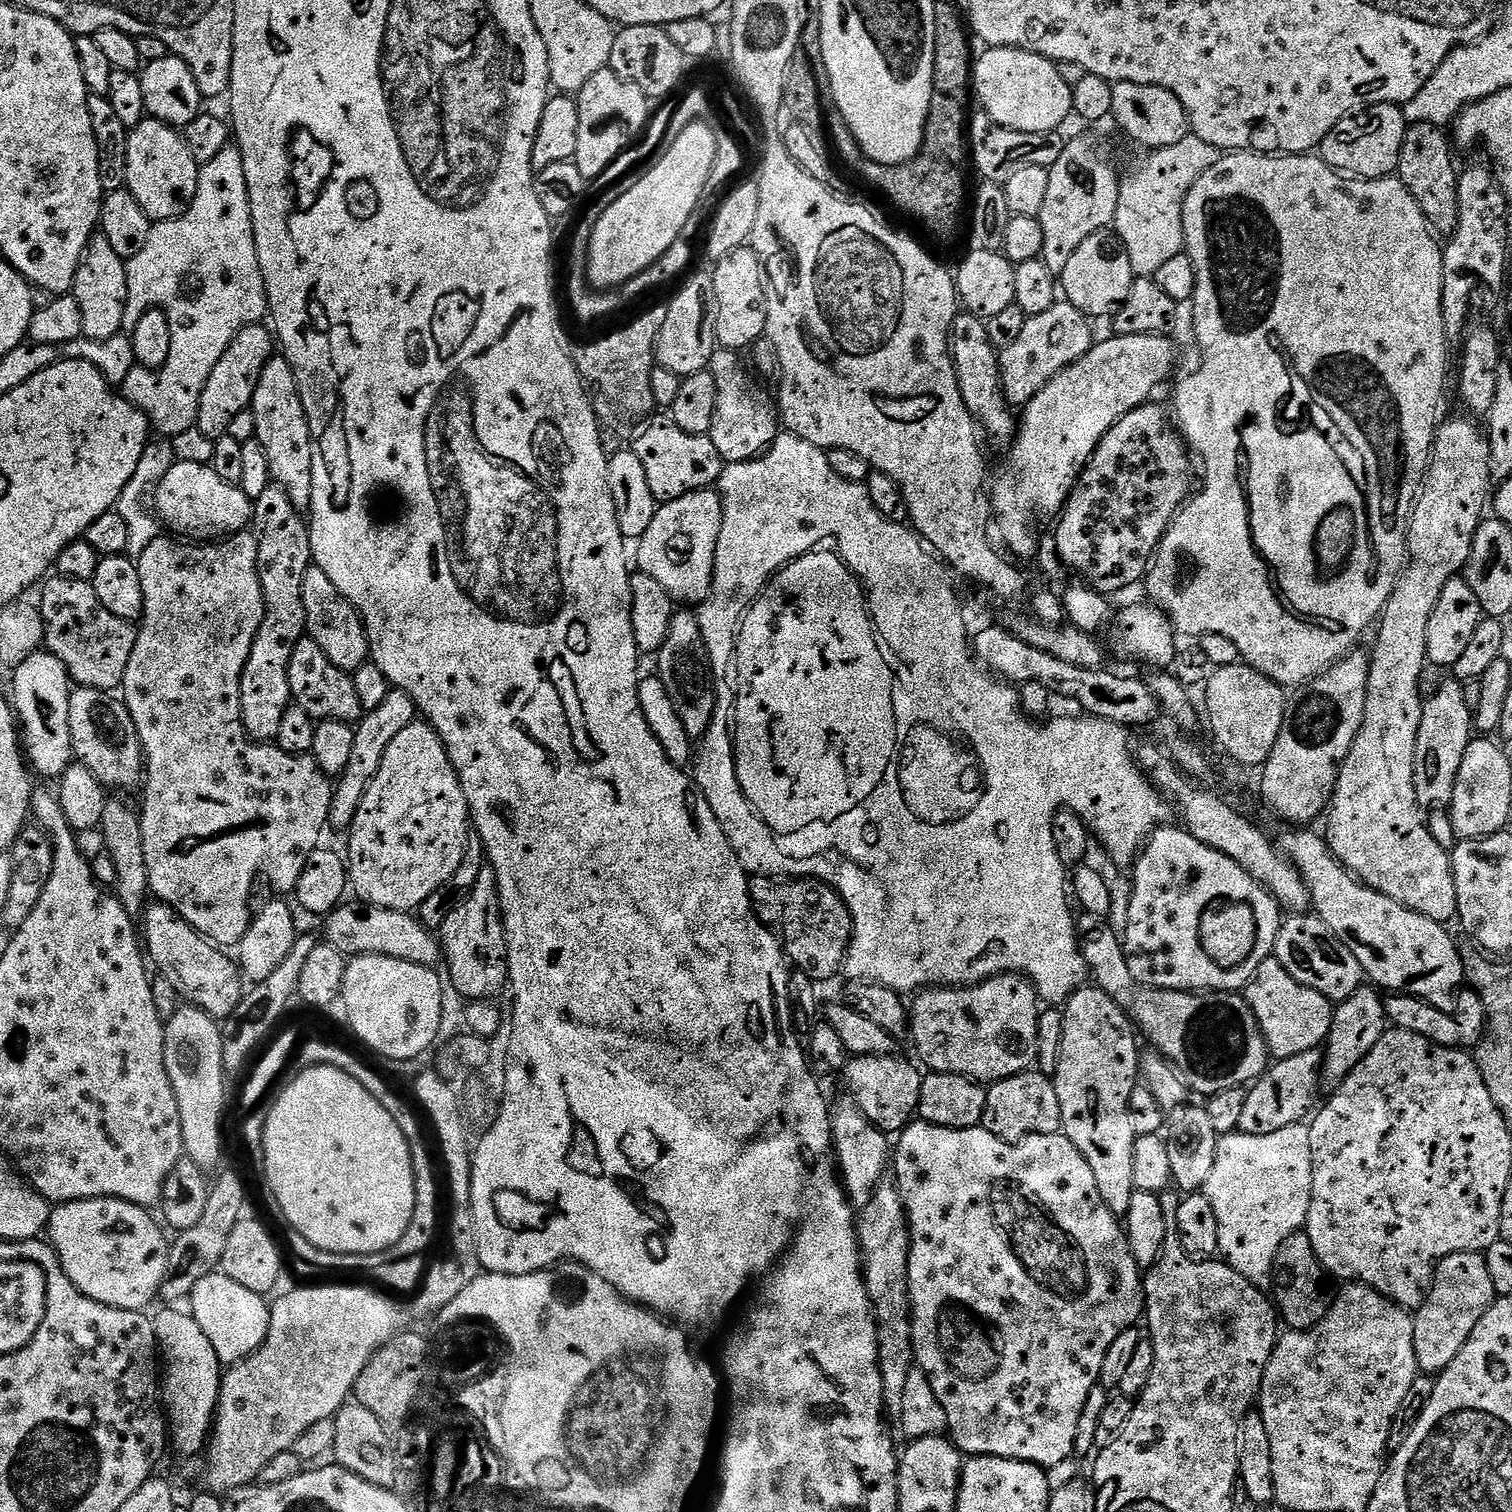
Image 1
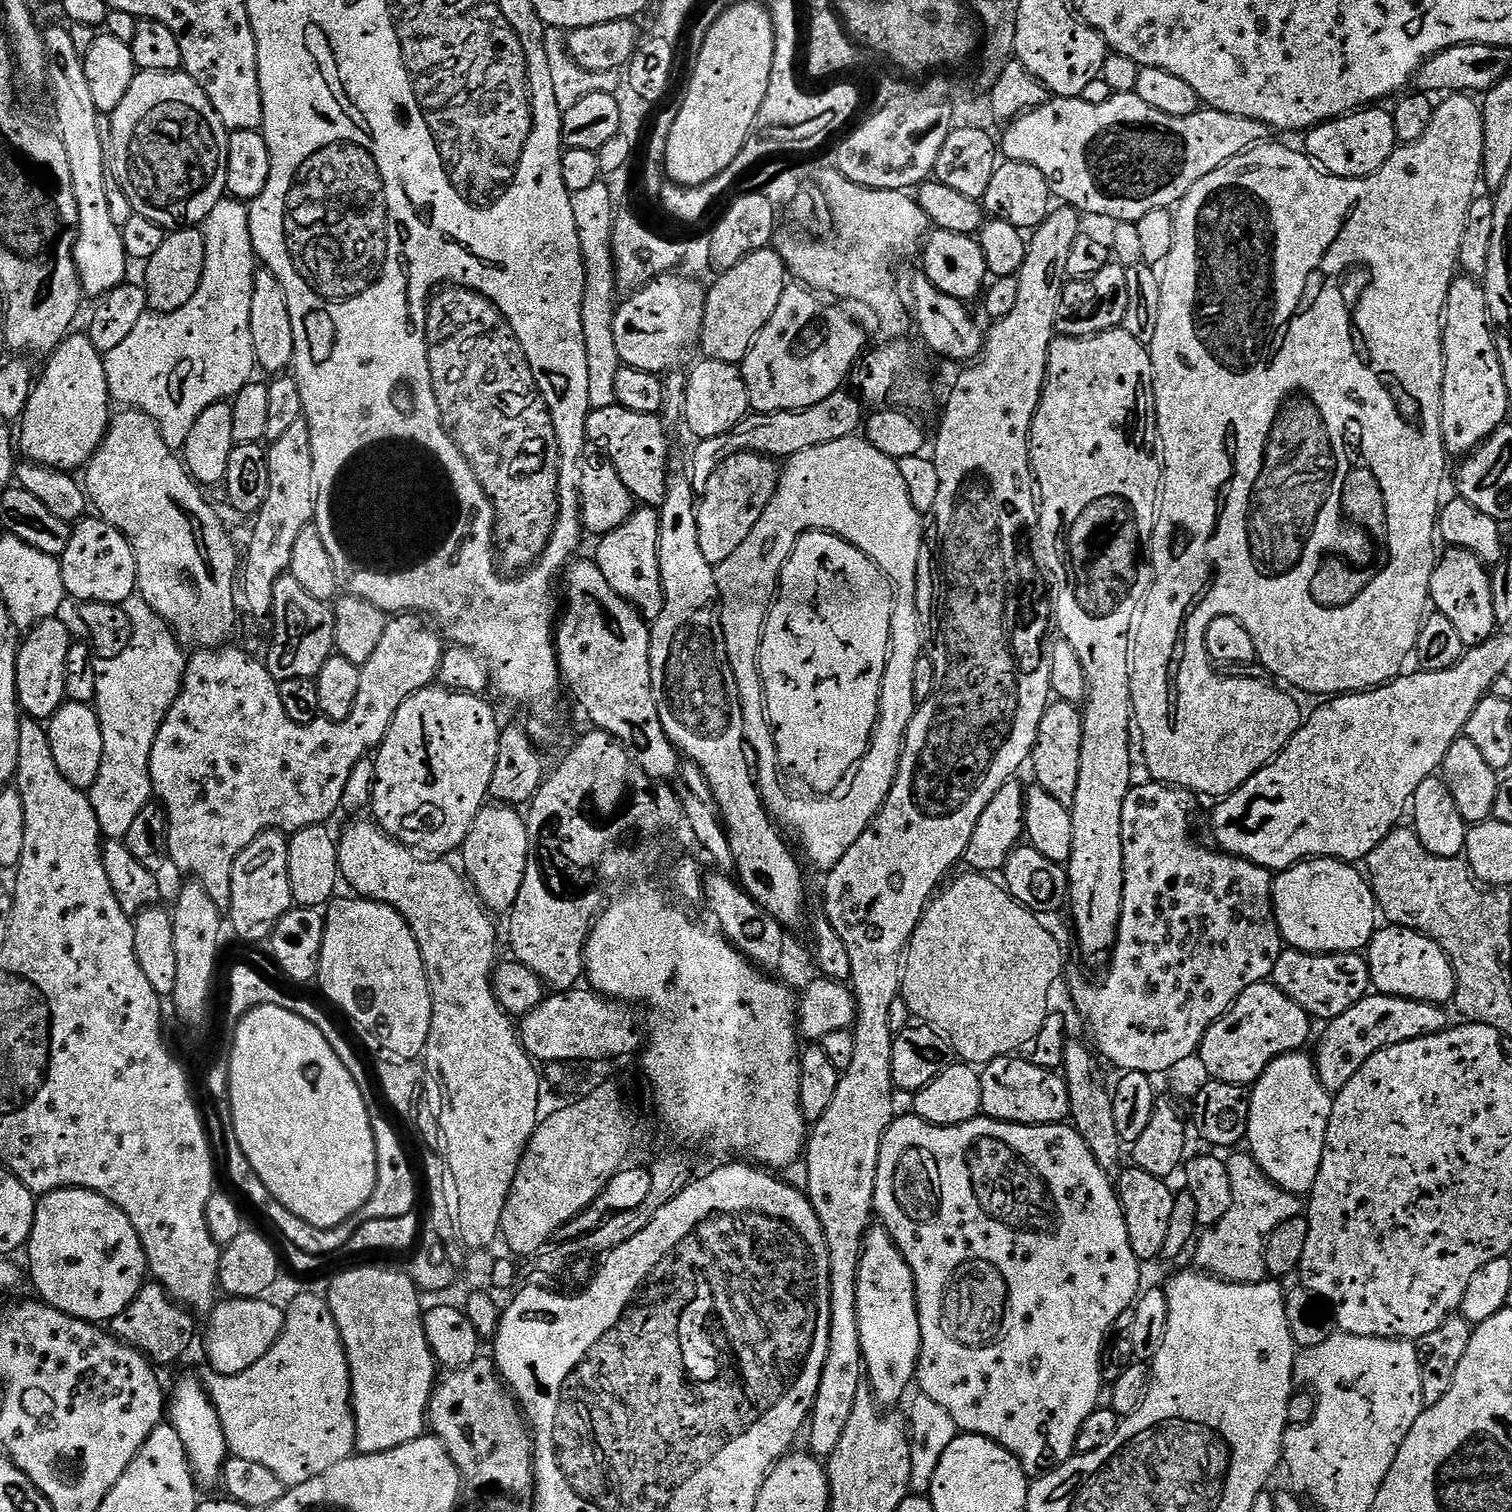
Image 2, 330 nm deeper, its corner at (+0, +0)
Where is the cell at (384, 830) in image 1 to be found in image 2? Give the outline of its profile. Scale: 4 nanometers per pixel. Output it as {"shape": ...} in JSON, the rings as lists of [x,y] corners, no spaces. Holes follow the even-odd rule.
{"shape":[[[429,686],[406,698],[398,714],[394,714],[394,722],[374,756],[376,781],[370,812],[375,823],[401,844],[424,854],[448,854],[444,852],[455,848],[457,851],[470,834],[474,818],[489,799],[488,787],[494,774],[494,762],[498,762],[502,731],[495,710],[484,699],[480,694]]]}

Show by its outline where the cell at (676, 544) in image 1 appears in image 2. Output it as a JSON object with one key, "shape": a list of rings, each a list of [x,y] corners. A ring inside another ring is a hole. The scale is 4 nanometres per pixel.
{"shape":[[[739,452],[720,463],[718,470],[714,470],[707,484],[703,485],[696,510],[698,542],[706,562],[714,566],[726,562],[726,558],[746,542],[766,506],[770,506],[770,498],[774,498],[779,481],[777,461],[770,456],[759,456],[757,452]]]}

